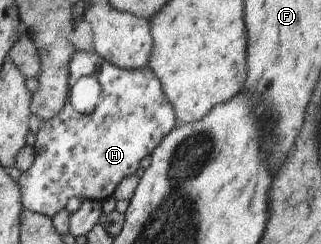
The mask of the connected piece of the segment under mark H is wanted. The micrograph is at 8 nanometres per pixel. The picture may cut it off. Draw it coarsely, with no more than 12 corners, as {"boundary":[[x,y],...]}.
{"boundary":[[75,50],[70,87],[95,76],[82,114],[44,121],[18,184],[52,218],[104,202],[176,125],[147,66]]}

